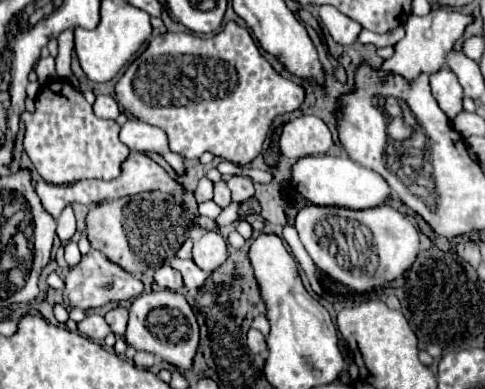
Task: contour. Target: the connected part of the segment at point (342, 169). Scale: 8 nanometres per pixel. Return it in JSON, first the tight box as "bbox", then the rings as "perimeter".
{"bbox":[291,155,391,209],"perimeter":[[[331,155],[301,157],[291,167],[291,185],[295,187],[297,193],[303,193],[303,197],[315,205],[339,205],[347,209],[377,207],[391,197],[389,185],[379,173],[359,163],[353,163],[349,157],[331,157]]]}

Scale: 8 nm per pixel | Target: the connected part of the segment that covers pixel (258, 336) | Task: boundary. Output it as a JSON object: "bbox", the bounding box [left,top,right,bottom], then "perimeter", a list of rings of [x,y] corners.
{"bbox":[247,329,265,353],"perimeter":[[[249,329],[249,331],[247,331],[247,347],[249,347],[253,353],[265,351],[265,337],[263,337],[263,333],[257,331],[257,329]]]}

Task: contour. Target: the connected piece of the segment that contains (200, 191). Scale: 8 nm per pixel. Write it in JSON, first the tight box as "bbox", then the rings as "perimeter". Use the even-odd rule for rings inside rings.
{"bbox":[195,177,213,203],"perimeter":[[[203,177],[195,191],[195,199],[197,199],[197,203],[203,203],[203,201],[209,201],[211,197],[213,197],[213,183],[207,177]]]}

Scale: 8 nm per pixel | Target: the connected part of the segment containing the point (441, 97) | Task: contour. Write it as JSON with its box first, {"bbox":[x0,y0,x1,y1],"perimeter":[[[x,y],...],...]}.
{"bbox":[431,69,463,119],"perimeter":[[[441,69],[431,75],[431,93],[439,107],[445,111],[447,119],[453,119],[463,111],[463,87],[449,69]]]}

